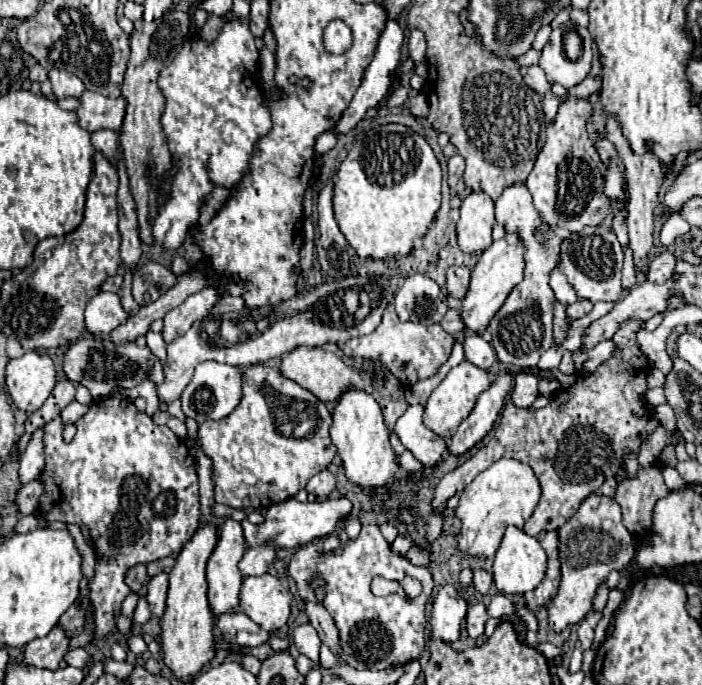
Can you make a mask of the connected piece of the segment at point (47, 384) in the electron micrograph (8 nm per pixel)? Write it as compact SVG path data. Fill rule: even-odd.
M31 350L21 358L9 360L5 386L13 404L23 412L35 412L51 396L57 384L53 360L47 354Z

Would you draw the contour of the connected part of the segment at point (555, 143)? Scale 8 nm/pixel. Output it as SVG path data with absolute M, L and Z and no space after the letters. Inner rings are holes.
M571 96L559 104L555 122L547 126L545 146L537 156L535 168L525 180L539 216L549 226L561 226L569 232L579 232L585 226L599 226L611 212L607 198L603 196L605 168L585 130L585 118L591 110L591 102Z

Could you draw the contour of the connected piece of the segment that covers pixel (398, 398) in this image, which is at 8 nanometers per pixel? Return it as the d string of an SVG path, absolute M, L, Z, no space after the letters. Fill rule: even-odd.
M297 346L287 356L281 358L279 372L285 378L297 382L301 388L315 394L321 402L335 402L341 396L341 392L351 388L351 386L373 394L373 398L379 402L379 406L383 410L385 424L389 428L393 428L397 418L403 416L403 412L407 410L407 400L403 396L403 386L399 384L399 380L395 380L395 376L391 376L391 372L387 372L381 364L367 364L367 370L363 372L361 360L351 360L341 350L335 350L333 346L315 346L315 348ZM381 388L383 388L383 396L381 396Z

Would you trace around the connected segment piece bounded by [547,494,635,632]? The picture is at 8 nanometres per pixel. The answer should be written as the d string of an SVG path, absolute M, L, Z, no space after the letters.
M599 494L587 496L581 502L581 506L575 512L575 516L571 516L561 528L557 528L557 534L559 534L561 584L559 584L557 596L547 604L547 616L549 616L549 628L553 632L563 632L567 626L573 626L573 624L581 622L587 616L587 612L591 612L593 596L595 596L597 586L607 578L607 574L611 570L623 570L631 562L631 558L635 554L635 546L633 546L633 536L621 524L621 508L619 508L619 504L613 498L599 496Z

